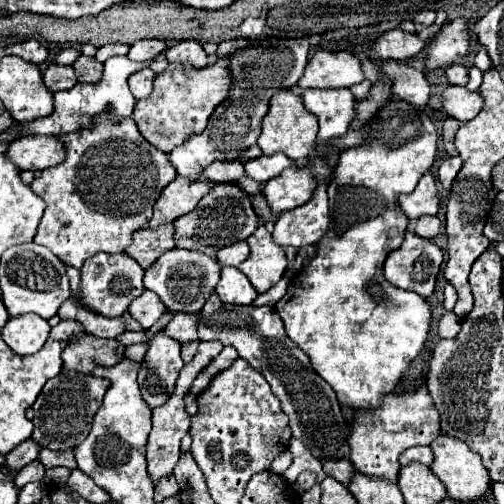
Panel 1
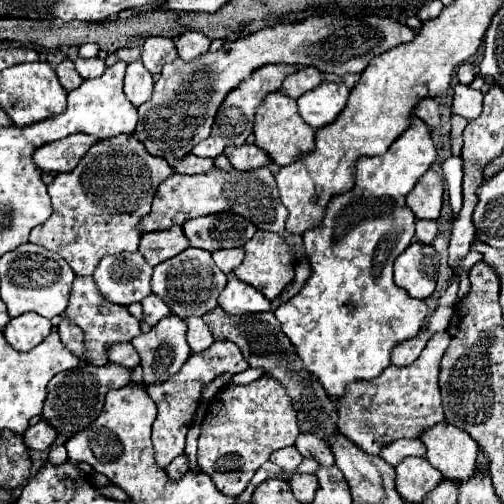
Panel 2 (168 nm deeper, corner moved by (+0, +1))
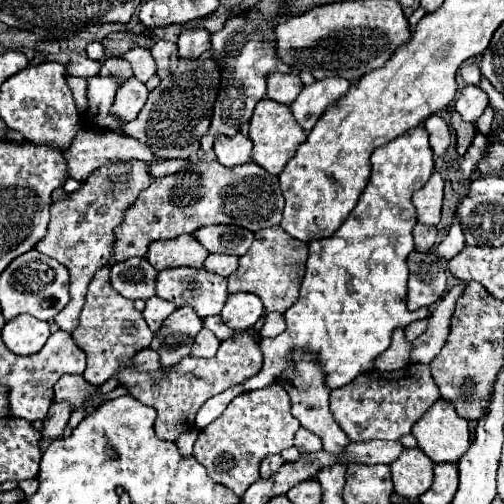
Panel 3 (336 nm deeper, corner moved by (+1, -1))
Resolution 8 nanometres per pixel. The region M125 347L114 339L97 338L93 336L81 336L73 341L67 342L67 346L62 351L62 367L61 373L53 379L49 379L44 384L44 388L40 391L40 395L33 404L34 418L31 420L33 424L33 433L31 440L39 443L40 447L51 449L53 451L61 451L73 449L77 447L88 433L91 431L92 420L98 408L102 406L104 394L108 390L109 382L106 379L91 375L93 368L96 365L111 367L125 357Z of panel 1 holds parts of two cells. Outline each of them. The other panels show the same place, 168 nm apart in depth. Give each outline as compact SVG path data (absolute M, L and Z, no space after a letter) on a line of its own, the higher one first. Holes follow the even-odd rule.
M81 336L67 342L62 351L64 371L91 374L96 365L111 367L125 357L125 347L114 339Z
M62 370L59 375L49 379L33 404L34 418L31 440L40 447L61 451L77 447L91 431L92 420L102 406L104 394L108 390L106 379L91 374Z

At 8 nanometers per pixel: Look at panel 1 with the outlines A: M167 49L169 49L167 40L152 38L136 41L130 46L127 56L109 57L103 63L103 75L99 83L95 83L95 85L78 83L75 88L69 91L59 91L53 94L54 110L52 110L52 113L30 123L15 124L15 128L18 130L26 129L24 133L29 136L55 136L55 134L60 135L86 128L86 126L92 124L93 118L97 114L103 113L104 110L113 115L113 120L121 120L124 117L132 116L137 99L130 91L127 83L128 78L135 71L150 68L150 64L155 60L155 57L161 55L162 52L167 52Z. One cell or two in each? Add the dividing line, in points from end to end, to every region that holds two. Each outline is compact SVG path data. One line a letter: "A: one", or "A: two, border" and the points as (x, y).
A: two, border (127, 57), (136, 61), (152, 60)

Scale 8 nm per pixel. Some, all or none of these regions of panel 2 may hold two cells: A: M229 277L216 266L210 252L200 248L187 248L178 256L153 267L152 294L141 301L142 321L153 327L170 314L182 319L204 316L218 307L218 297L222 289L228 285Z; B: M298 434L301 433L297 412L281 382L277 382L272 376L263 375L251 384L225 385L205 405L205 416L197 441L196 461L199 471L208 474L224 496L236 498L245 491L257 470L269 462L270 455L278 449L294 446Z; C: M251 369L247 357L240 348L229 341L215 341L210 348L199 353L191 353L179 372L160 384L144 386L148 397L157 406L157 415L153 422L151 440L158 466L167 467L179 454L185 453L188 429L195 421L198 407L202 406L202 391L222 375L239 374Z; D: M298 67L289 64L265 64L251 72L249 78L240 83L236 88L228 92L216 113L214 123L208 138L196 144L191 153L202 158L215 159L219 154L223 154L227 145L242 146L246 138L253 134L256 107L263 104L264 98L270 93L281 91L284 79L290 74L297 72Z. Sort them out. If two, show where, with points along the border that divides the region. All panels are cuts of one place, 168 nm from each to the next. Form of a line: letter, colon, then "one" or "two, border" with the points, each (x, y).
A: two, border (152, 293), (155, 293), (166, 304), (171, 313)
B: one
C: one
D: one

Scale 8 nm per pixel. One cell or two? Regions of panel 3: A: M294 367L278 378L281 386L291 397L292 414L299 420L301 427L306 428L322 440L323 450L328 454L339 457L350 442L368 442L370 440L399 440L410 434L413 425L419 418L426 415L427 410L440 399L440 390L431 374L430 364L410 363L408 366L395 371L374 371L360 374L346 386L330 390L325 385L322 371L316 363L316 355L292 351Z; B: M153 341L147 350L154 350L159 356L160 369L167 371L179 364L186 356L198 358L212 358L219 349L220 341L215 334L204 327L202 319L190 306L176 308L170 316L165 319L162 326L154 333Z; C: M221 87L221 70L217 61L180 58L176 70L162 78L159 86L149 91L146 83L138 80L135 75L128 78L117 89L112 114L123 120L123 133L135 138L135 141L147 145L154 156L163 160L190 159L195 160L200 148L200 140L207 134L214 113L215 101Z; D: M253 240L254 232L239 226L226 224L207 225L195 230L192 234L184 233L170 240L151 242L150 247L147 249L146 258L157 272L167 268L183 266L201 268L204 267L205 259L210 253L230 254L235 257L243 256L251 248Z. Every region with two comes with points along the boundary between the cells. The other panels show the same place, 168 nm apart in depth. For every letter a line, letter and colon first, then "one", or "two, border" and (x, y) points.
A: two, border (332, 390), (329, 395), (330, 413), (334, 421), (351, 441)
B: two, border (204, 327), (194, 336), (190, 354)
C: two, border (150, 91), (138, 114), (125, 123)
D: two, border (191, 235), (200, 245), (210, 252)

